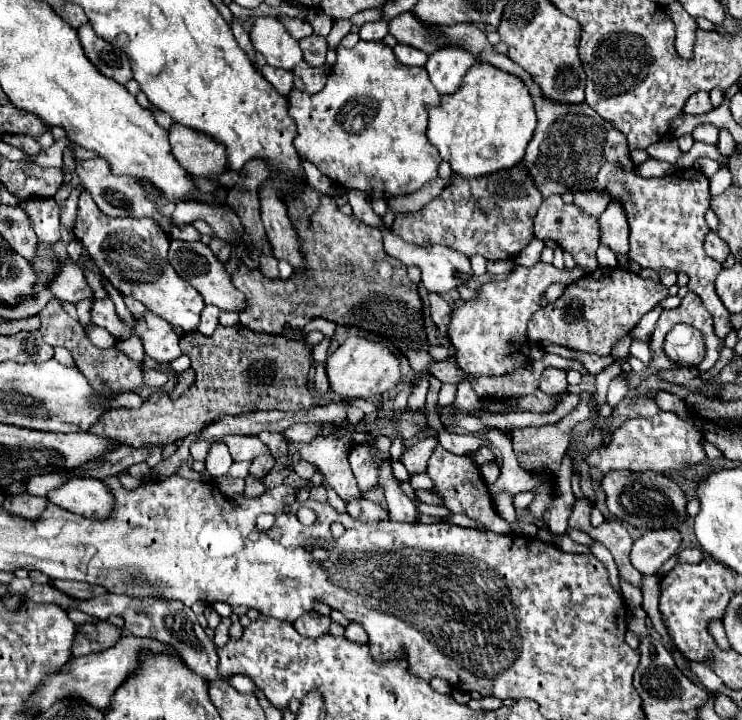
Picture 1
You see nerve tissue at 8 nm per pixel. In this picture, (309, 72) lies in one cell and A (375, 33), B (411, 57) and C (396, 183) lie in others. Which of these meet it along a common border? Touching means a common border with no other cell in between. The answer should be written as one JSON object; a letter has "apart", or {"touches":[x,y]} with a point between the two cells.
{"A":"apart","B":"apart","C":{"touches":[317,91]}}

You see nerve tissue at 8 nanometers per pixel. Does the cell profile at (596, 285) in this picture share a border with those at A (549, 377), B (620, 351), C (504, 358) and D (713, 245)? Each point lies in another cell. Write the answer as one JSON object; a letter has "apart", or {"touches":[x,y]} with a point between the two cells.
{"A":"apart","B":{"touches":[616,342]},"C":{"touches":[527,325]},"D":"apart"}

